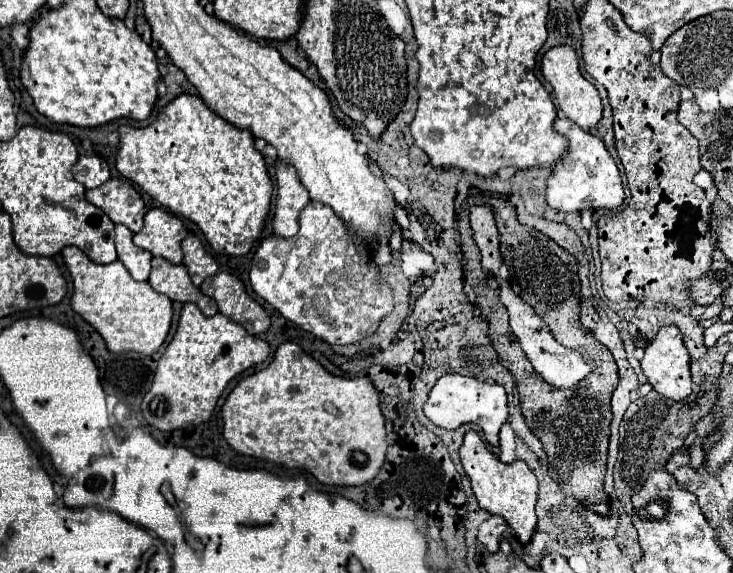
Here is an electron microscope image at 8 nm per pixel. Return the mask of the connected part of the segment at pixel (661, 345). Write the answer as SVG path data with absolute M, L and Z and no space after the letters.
M669 325L669 327L661 327L657 337L647 345L645 349L645 357L641 361L641 369L643 369L643 375L647 377L647 381L651 383L651 387L665 395L667 399L673 399L673 401L681 401L685 399L689 393L691 393L691 371L689 371L689 365L691 365L691 357L683 345L683 339L681 339L681 333L675 325Z

